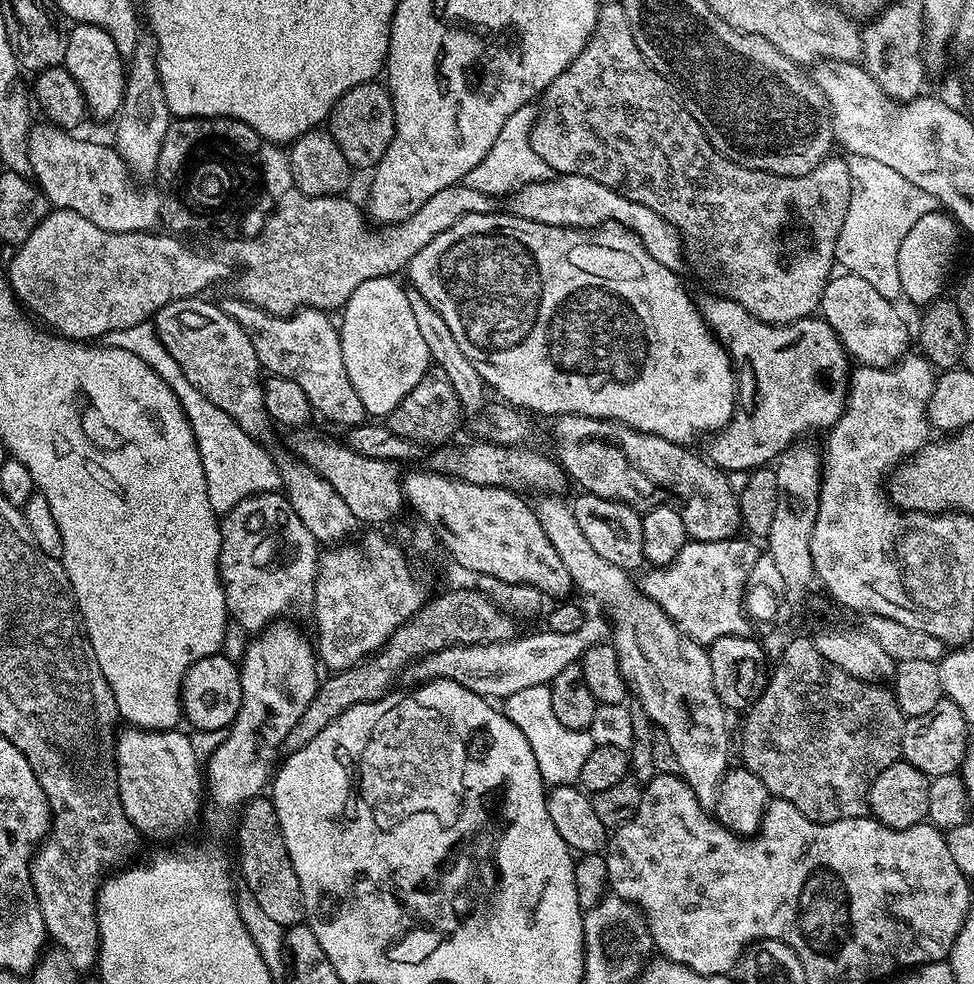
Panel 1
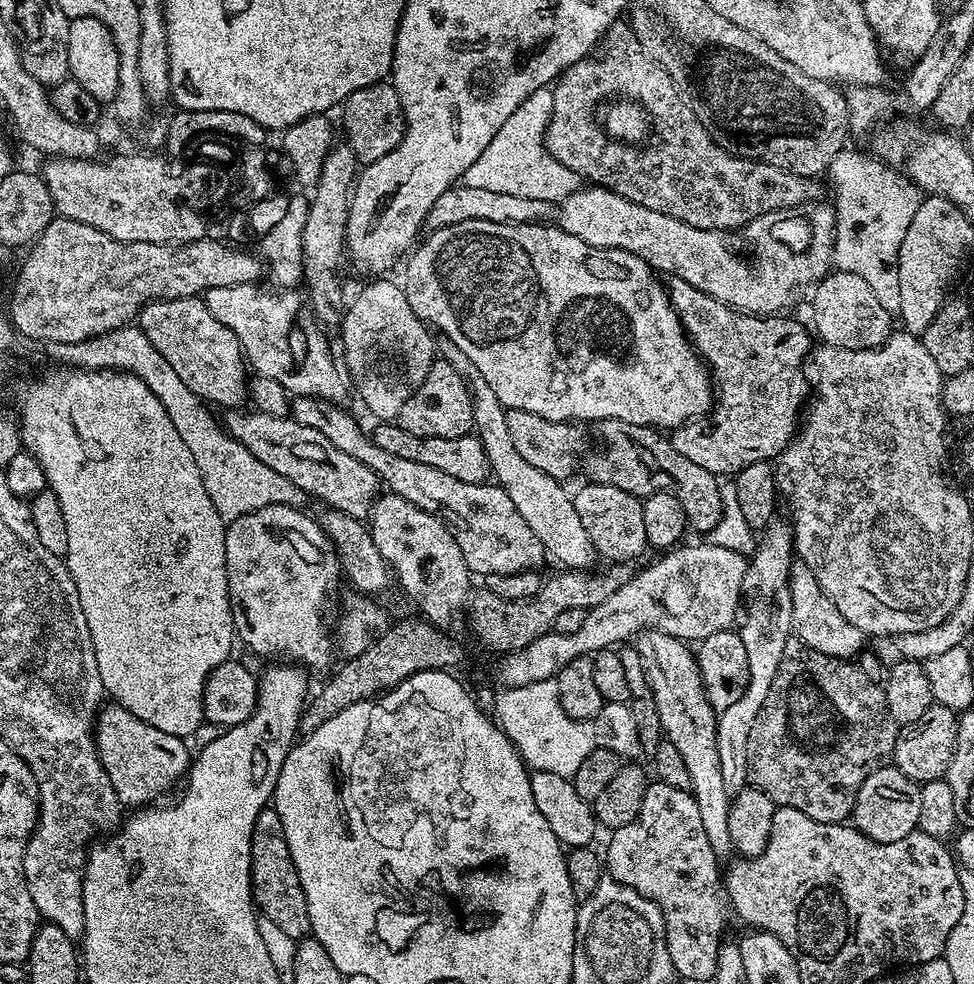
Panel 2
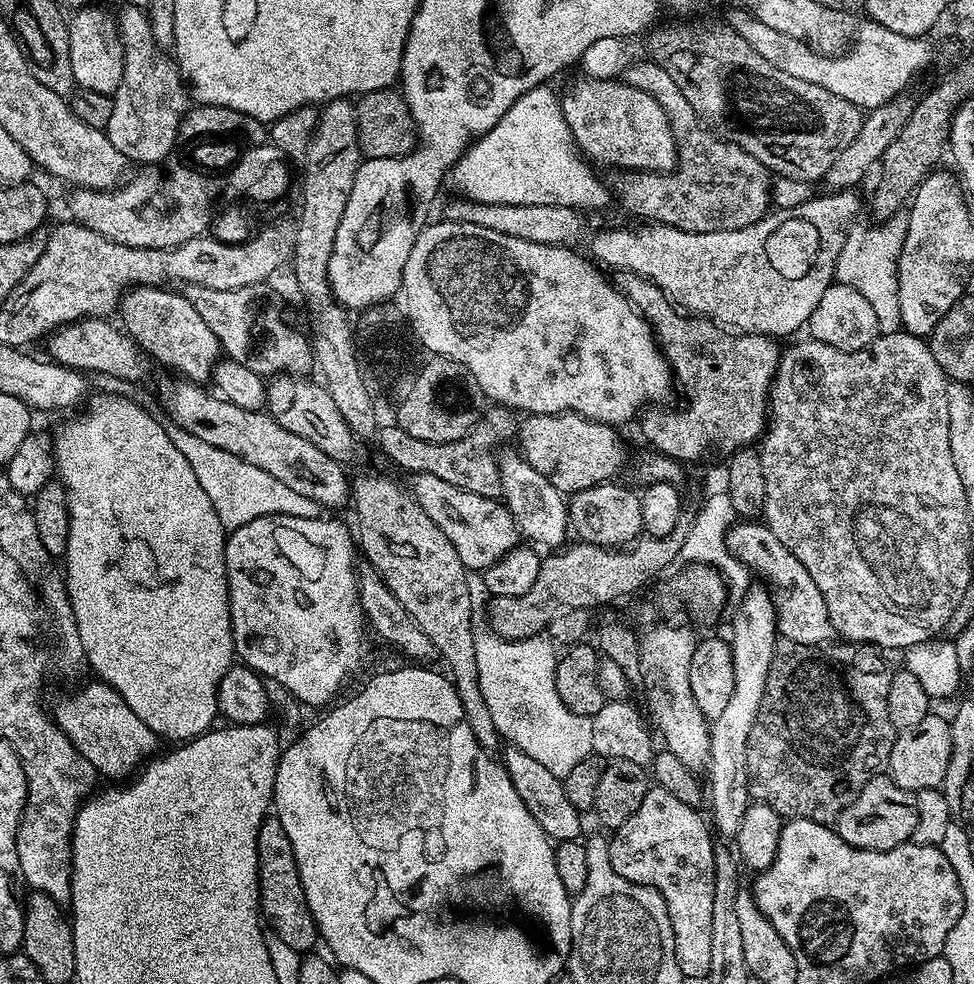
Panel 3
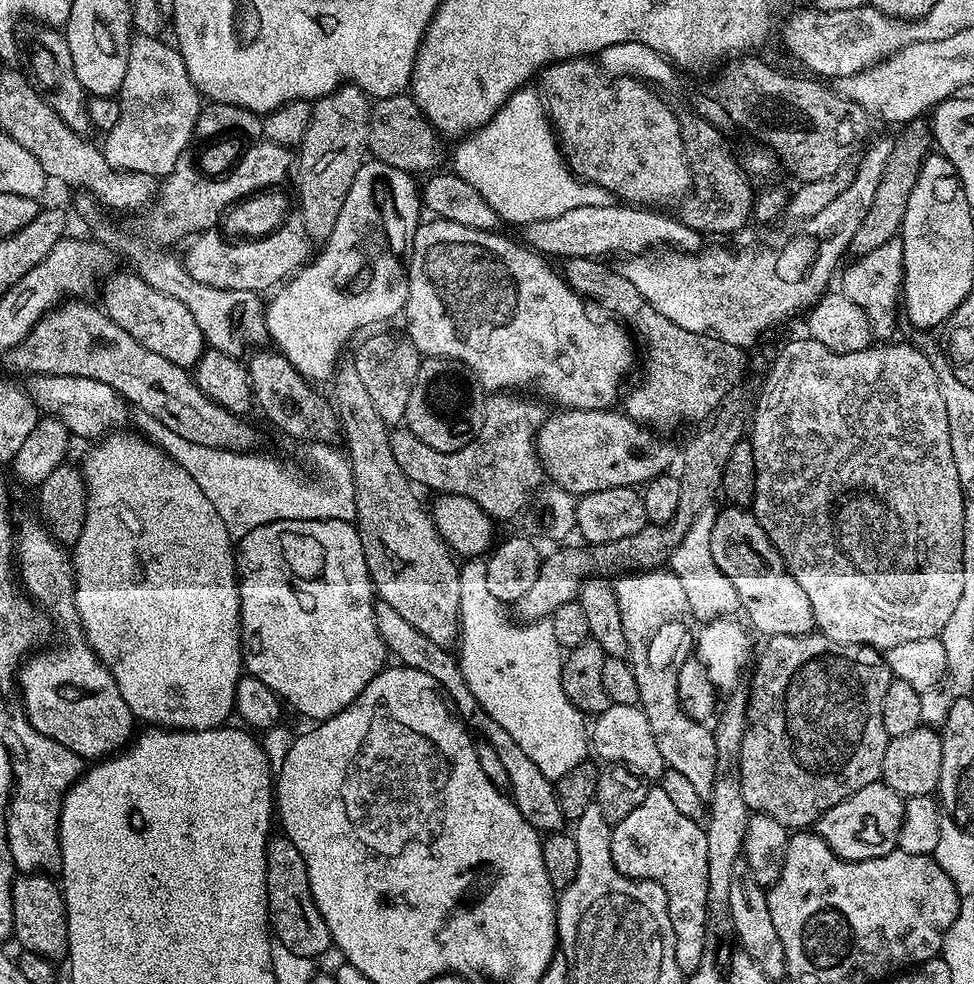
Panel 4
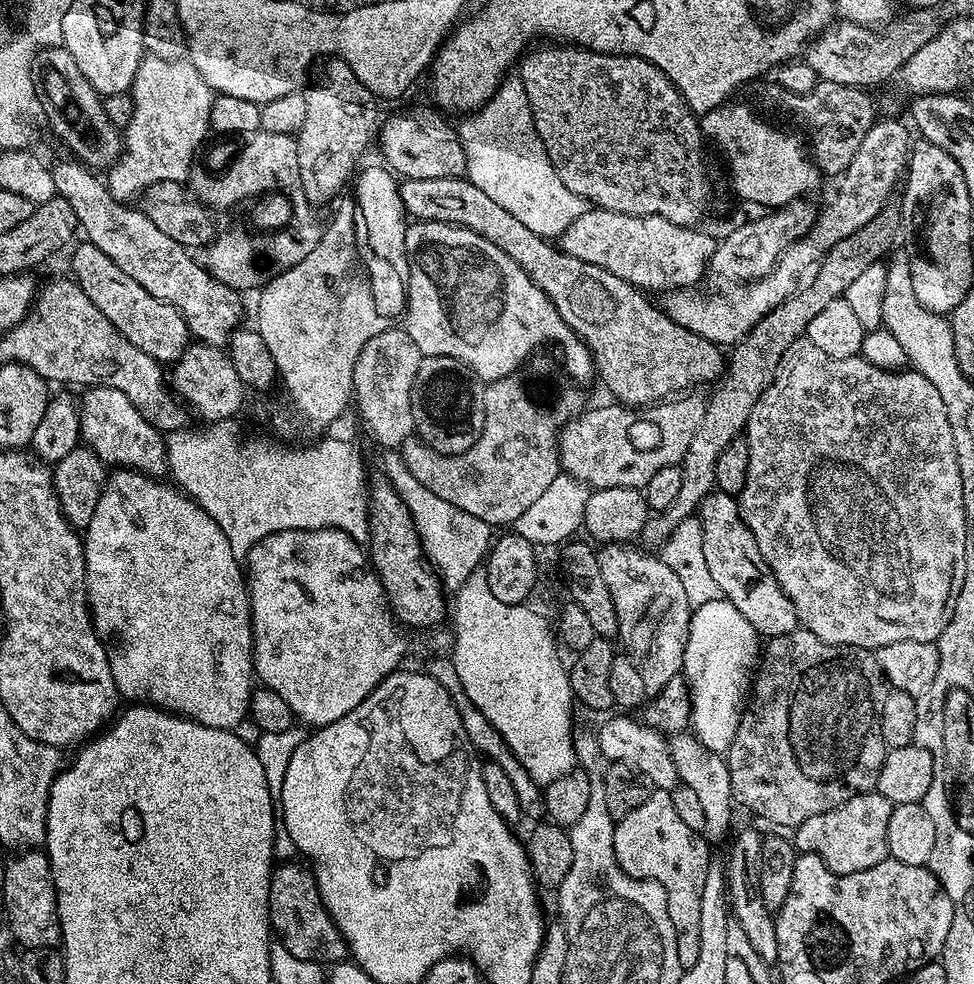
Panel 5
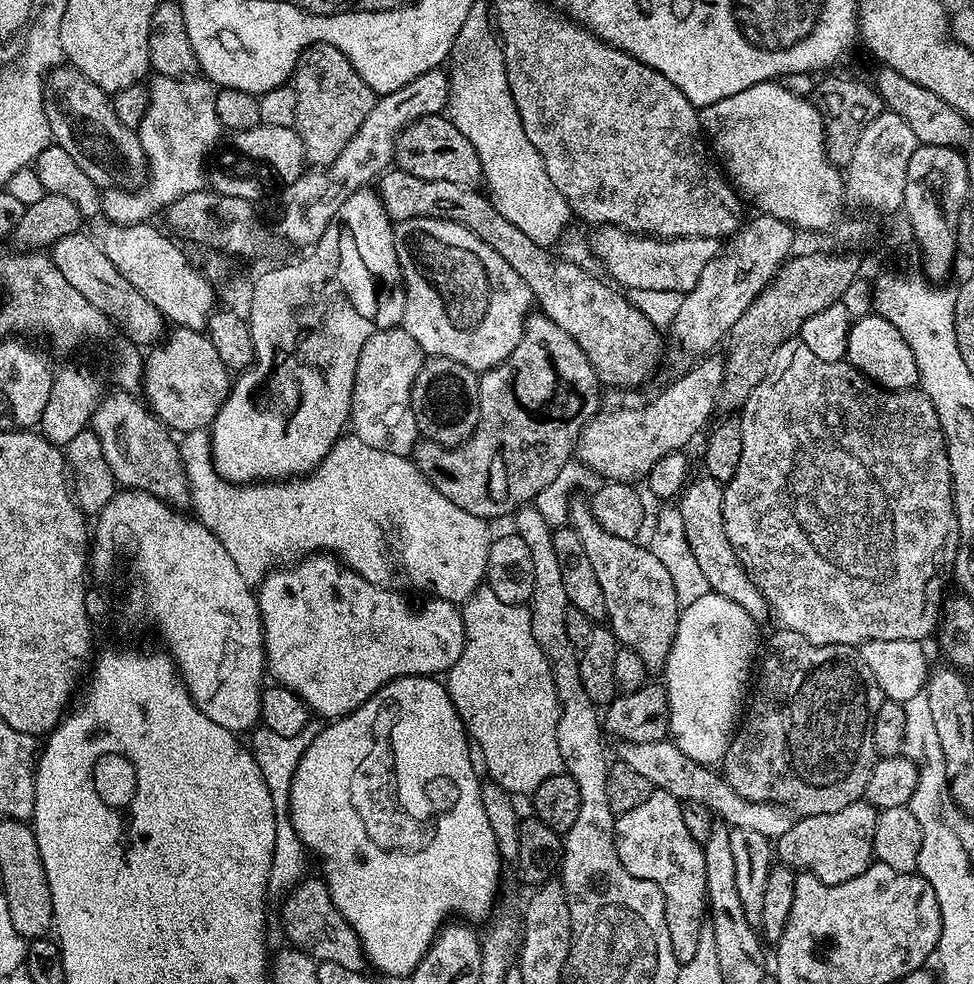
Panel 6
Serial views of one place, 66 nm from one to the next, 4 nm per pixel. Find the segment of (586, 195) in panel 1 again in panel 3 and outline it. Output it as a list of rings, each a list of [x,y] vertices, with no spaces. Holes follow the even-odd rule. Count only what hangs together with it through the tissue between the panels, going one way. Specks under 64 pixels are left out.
[[[832,190],[827,193],[829,196],[816,196],[813,200],[806,201],[805,204],[796,204],[793,208],[782,209],[781,212],[769,211],[763,218],[744,228],[723,228],[717,232],[687,232],[659,222],[652,222],[644,226],[648,228],[608,228],[593,238],[591,255],[601,265],[609,264],[612,268],[625,268],[626,271],[633,272],[636,276],[644,276],[640,278],[659,288],[669,301],[675,302],[685,313],[719,322],[729,329],[739,330],[744,334],[781,338],[780,336],[788,336],[791,332],[796,332],[799,328],[803,329],[807,325],[809,318],[814,314],[814,306],[818,306],[818,302],[822,302],[822,294],[826,294],[826,290],[834,283],[838,254],[853,227],[852,219],[860,212],[860,200],[854,193],[855,191],[852,190]]]

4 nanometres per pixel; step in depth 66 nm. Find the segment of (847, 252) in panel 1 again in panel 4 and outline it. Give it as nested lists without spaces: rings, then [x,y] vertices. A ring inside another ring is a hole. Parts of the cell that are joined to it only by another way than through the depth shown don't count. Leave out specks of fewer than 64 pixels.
[[[900,238],[882,242],[878,250],[870,250],[855,262],[857,264],[850,265],[848,269],[845,267],[839,273],[839,291],[843,292],[846,298],[850,298],[854,306],[862,306],[877,341],[891,341],[895,337],[892,335],[896,332],[896,308],[898,312],[898,299],[903,282],[903,242]]]

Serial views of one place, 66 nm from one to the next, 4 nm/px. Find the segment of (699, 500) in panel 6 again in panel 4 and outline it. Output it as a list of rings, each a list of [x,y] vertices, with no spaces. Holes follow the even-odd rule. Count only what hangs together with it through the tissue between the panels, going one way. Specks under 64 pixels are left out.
[[[724,506],[716,514],[714,530],[710,534],[710,554],[714,554],[714,562],[726,578],[734,586],[734,590],[740,599],[739,607],[744,608],[748,615],[747,623],[753,629],[761,632],[761,637],[769,636],[806,636],[813,631],[816,619],[814,610],[810,606],[810,598],[806,598],[806,590],[802,590],[800,583],[792,577],[787,564],[780,556],[780,551],[768,541],[768,535],[762,526],[744,506]]]

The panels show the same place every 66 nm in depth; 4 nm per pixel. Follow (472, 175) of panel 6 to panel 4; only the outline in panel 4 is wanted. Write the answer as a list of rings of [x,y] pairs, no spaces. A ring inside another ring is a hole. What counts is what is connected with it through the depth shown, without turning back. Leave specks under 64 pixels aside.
[[[411,95],[391,96],[385,100],[376,100],[371,105],[368,114],[368,151],[371,159],[380,160],[403,172],[428,174],[441,167],[444,148],[440,143],[440,133],[424,117]]]

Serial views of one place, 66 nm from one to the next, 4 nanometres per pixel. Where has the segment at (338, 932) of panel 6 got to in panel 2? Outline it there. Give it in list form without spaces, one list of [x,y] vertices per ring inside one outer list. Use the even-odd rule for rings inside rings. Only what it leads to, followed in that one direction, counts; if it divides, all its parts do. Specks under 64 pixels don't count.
[[[272,806],[262,809],[254,822],[252,898],[259,915],[270,919],[295,942],[305,939],[311,933],[306,894],[298,882],[298,870],[294,870],[294,858],[290,858],[290,846],[286,846],[286,830],[282,830],[282,818],[278,818],[275,807]]]

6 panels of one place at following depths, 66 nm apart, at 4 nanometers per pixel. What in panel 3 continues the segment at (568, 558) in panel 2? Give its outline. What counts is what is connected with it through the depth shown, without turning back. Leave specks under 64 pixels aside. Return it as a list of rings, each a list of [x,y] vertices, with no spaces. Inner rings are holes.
[[[501,449],[496,457],[496,464],[499,467],[502,503],[516,520],[517,529],[523,535],[525,532],[533,540],[529,540],[533,545],[545,544],[548,550],[559,549],[569,539],[567,536],[570,536],[565,493],[559,492],[542,474],[538,474],[538,470],[534,470],[534,466],[530,466],[530,462],[526,462],[515,449]]]

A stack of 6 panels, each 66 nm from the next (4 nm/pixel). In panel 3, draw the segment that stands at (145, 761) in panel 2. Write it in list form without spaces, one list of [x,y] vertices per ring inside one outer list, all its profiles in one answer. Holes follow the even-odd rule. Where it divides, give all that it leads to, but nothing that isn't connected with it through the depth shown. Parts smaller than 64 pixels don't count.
[[[95,683],[84,684],[77,692],[62,697],[56,704],[54,719],[101,777],[109,776],[112,779],[109,781],[120,782],[131,777],[141,761],[157,751],[158,737],[134,710],[130,710],[130,706],[126,706],[122,694],[115,692],[109,684]]]

